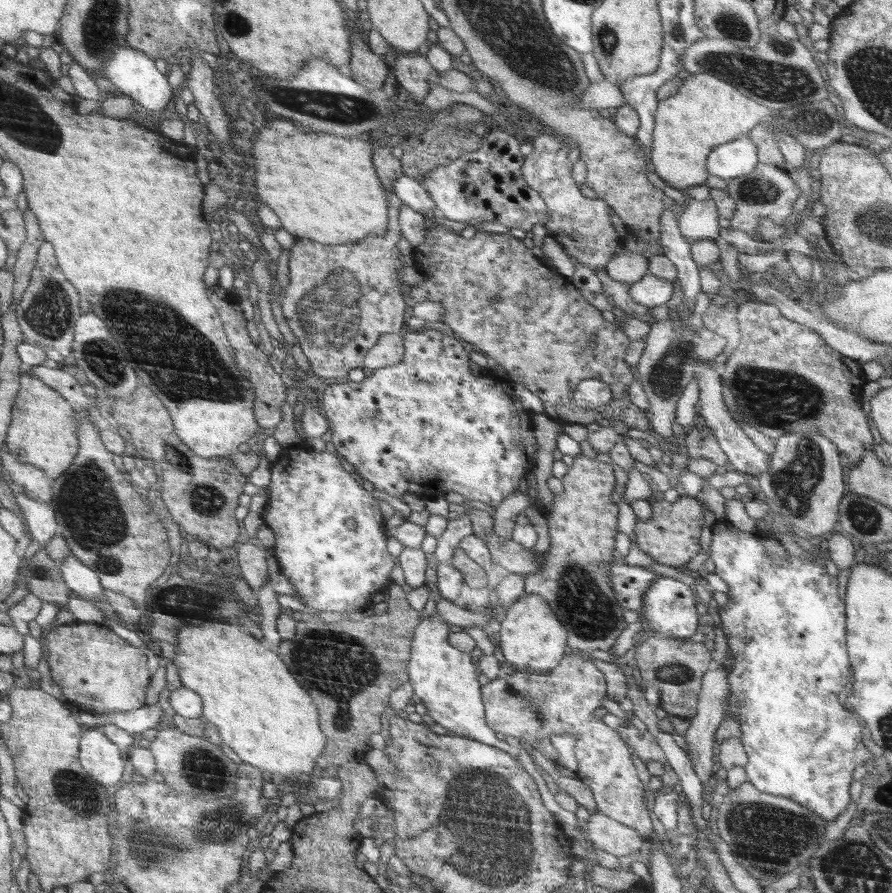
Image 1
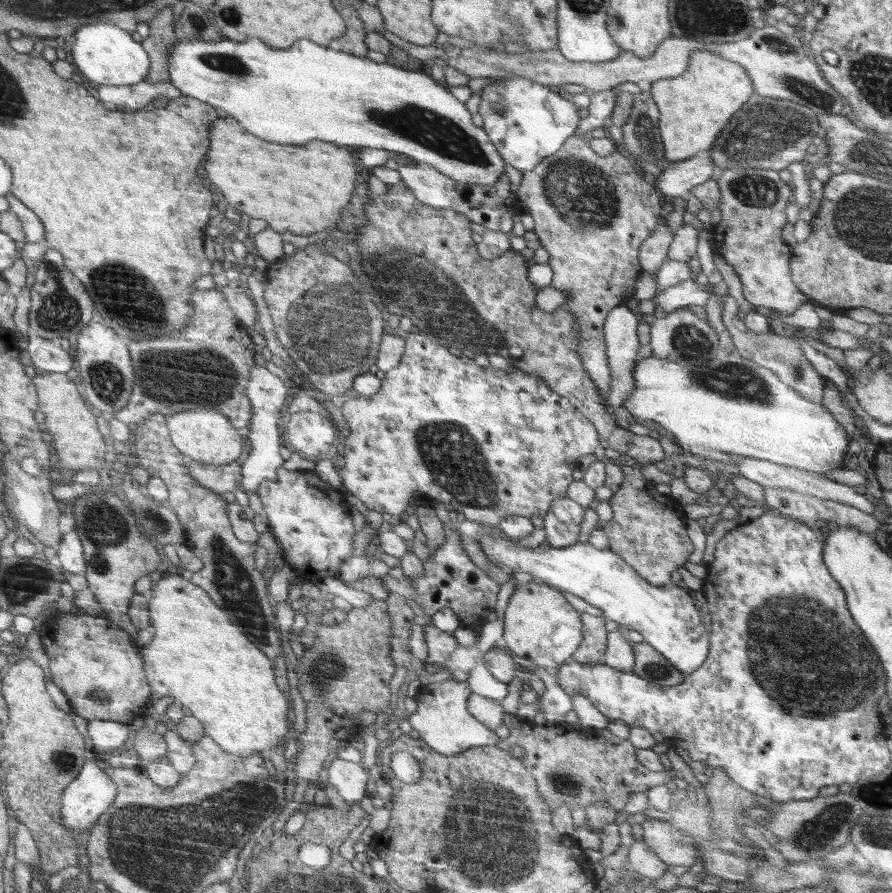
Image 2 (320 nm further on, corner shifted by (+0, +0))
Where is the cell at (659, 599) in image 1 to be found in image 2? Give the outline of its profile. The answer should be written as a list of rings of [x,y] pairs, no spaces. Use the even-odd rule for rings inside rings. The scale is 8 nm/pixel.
[[[488,535],[477,541],[485,552],[485,556],[496,566],[508,566],[513,574],[526,574],[526,576],[544,582],[559,591],[563,590],[564,592],[574,594],[574,596],[579,596],[582,600],[591,604],[591,606],[599,608],[601,616],[606,618],[606,620],[614,620],[619,625],[640,633],[644,637],[644,641],[660,652],[674,668],[677,668],[685,675],[696,672],[705,662],[706,654],[709,654],[708,632],[704,630],[704,624],[700,622],[700,616],[698,616],[701,610],[696,610],[690,594],[686,594],[682,587],[662,588],[660,590],[658,586],[654,586],[648,579],[642,578],[621,555],[610,549],[601,550],[595,548],[588,542],[578,542],[564,548],[548,546],[545,549],[539,546],[534,548],[523,547],[500,535]]]

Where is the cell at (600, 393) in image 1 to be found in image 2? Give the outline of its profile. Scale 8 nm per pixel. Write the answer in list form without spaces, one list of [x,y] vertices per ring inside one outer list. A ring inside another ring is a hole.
[[[410,332],[403,336],[405,352],[402,361],[393,370],[385,372],[386,376],[384,380],[381,380],[380,391],[370,398],[358,395],[356,398],[344,402],[339,408],[350,427],[350,433],[348,432],[348,436],[343,439],[341,444],[341,453],[345,458],[346,465],[344,469],[338,470],[338,474],[343,480],[343,488],[363,502],[368,509],[391,515],[404,516],[406,506],[410,504],[414,492],[419,492],[442,502],[457,513],[464,514],[468,520],[477,520],[486,524],[498,525],[506,517],[532,518],[532,516],[539,516],[543,519],[547,516],[550,506],[555,501],[566,497],[566,488],[572,482],[572,472],[576,468],[580,468],[578,460],[586,454],[592,454],[598,448],[597,428],[568,399],[550,390],[550,387],[546,386],[546,383],[542,382],[538,376],[526,374],[520,370],[500,370],[494,368],[493,365],[481,368],[476,364],[466,364],[452,355],[446,347],[432,342],[428,339],[428,334],[422,332]]]

